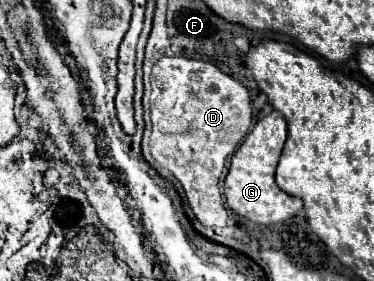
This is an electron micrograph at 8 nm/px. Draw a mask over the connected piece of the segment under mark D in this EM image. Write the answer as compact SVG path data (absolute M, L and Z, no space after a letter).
M164 57L152 69L152 157L184 187L188 205L206 227L228 225L230 213L222 203L218 179L228 155L248 133L252 105L248 89L216 65L188 57Z

